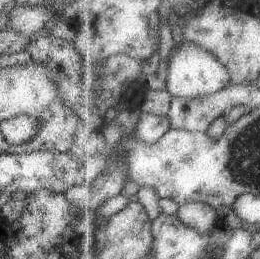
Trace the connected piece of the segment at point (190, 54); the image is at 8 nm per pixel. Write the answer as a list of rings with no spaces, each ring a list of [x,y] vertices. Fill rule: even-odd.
[[[184,41],[184,43],[175,49],[170,59],[170,71],[168,75],[168,91],[173,93],[174,97],[207,97],[207,95],[215,95],[227,87],[231,87],[233,77],[231,71],[228,71],[225,64],[219,61],[219,57],[211,51],[207,51],[205,47]]]

